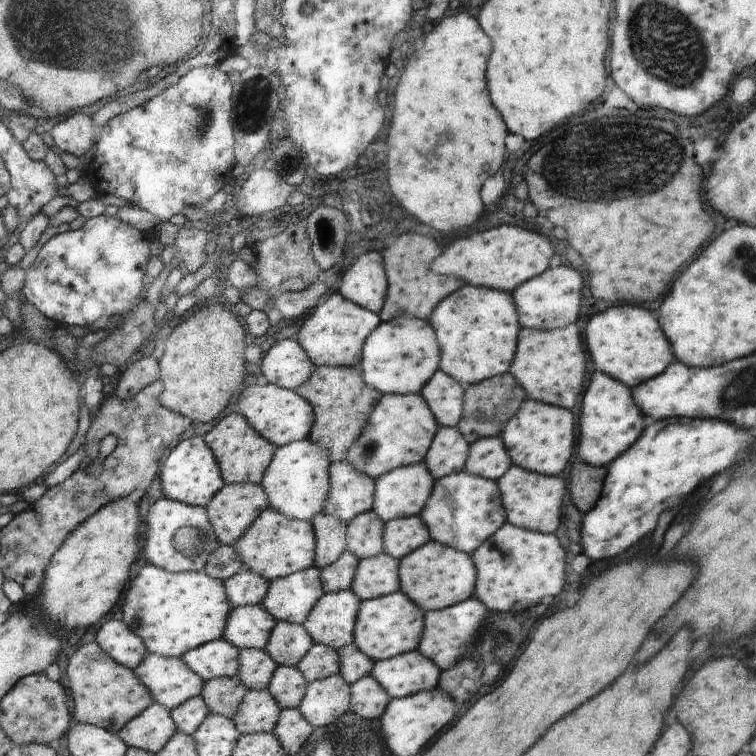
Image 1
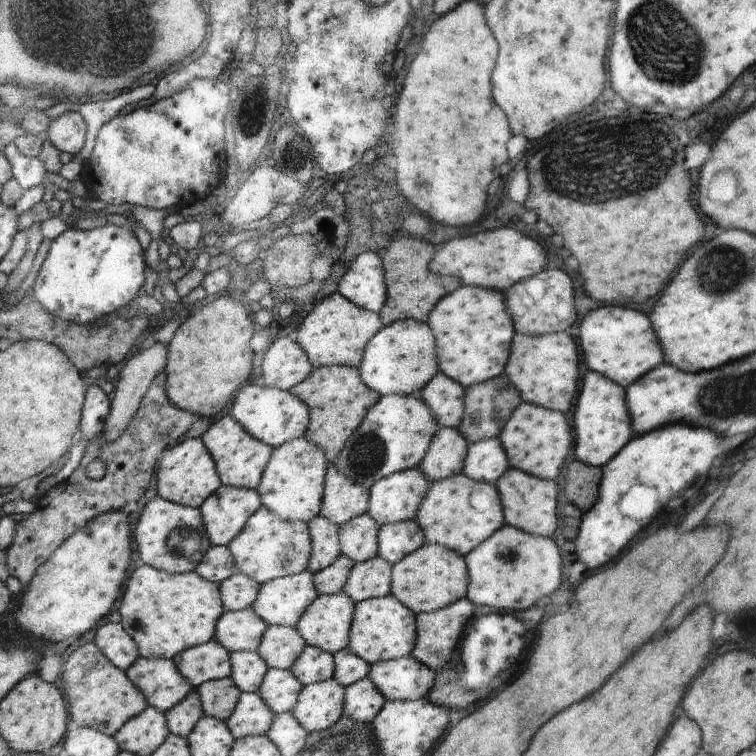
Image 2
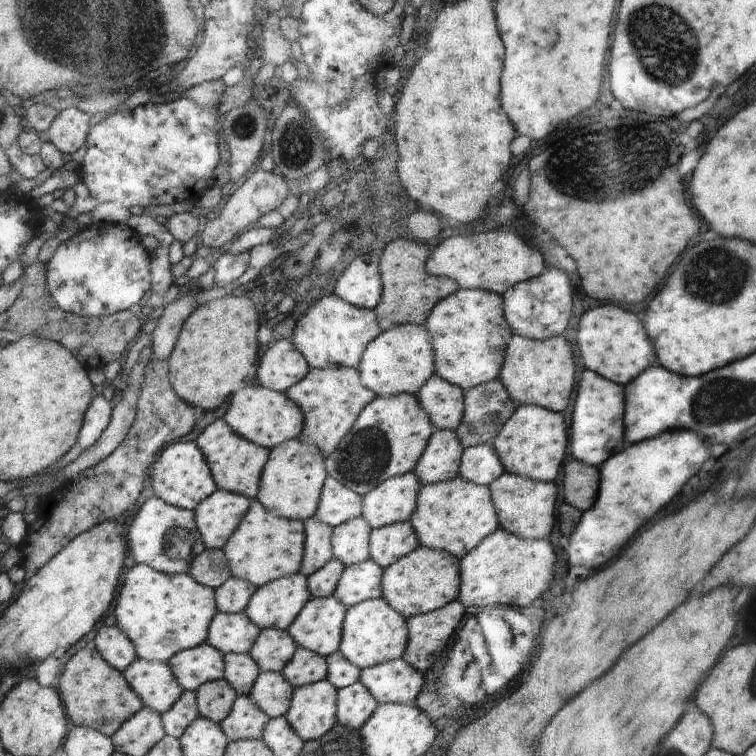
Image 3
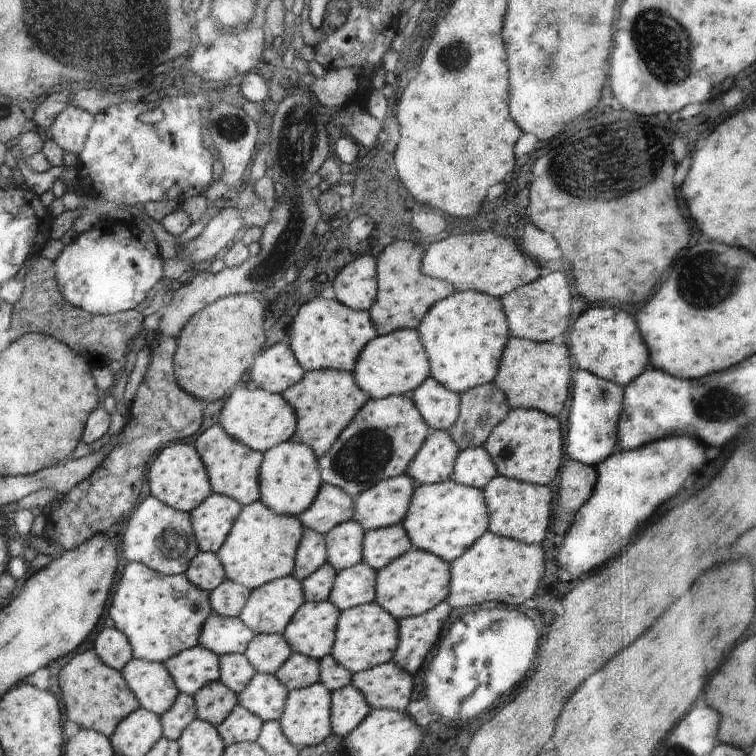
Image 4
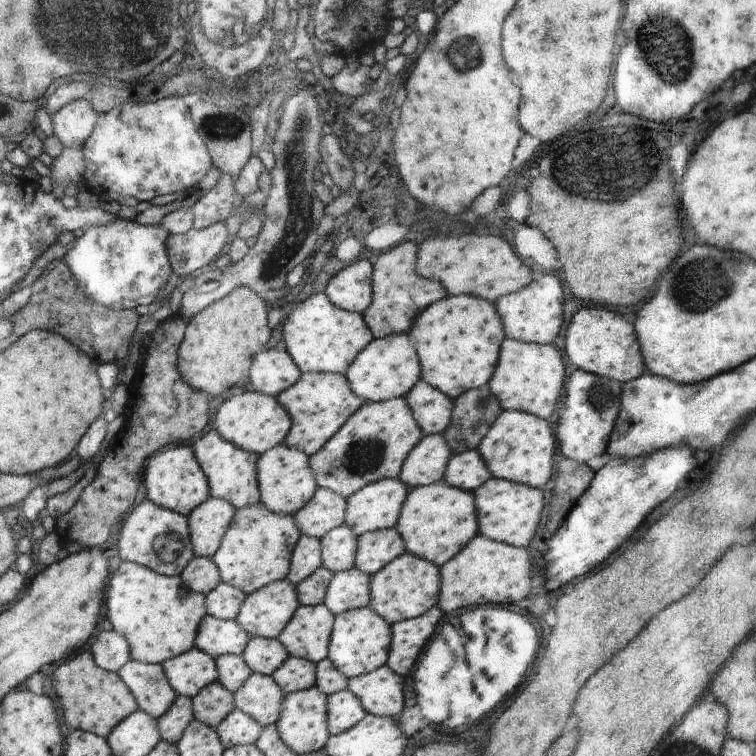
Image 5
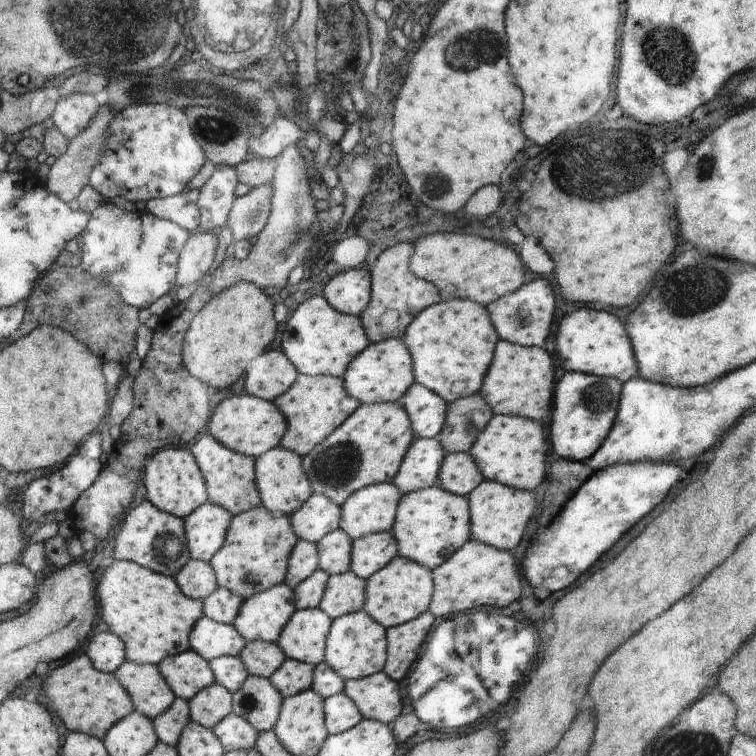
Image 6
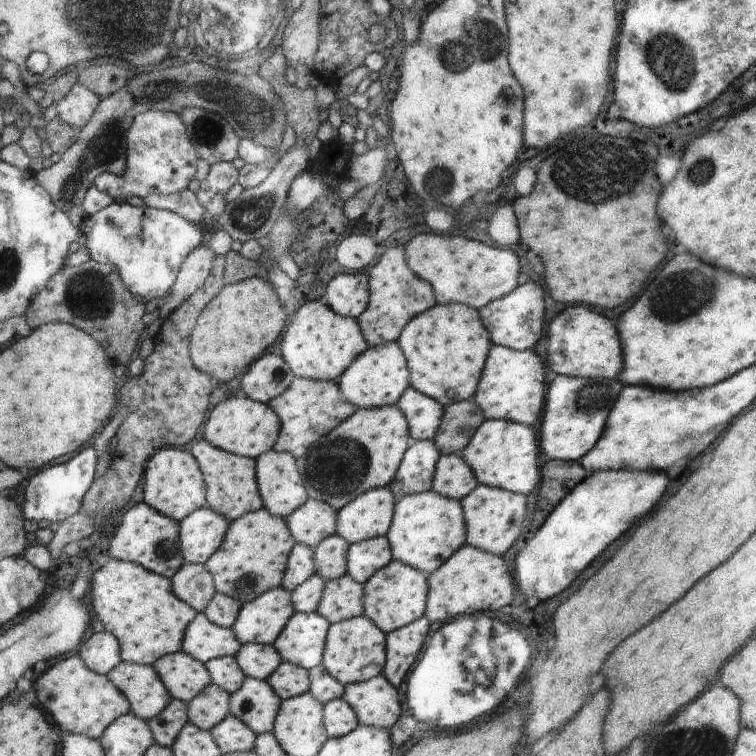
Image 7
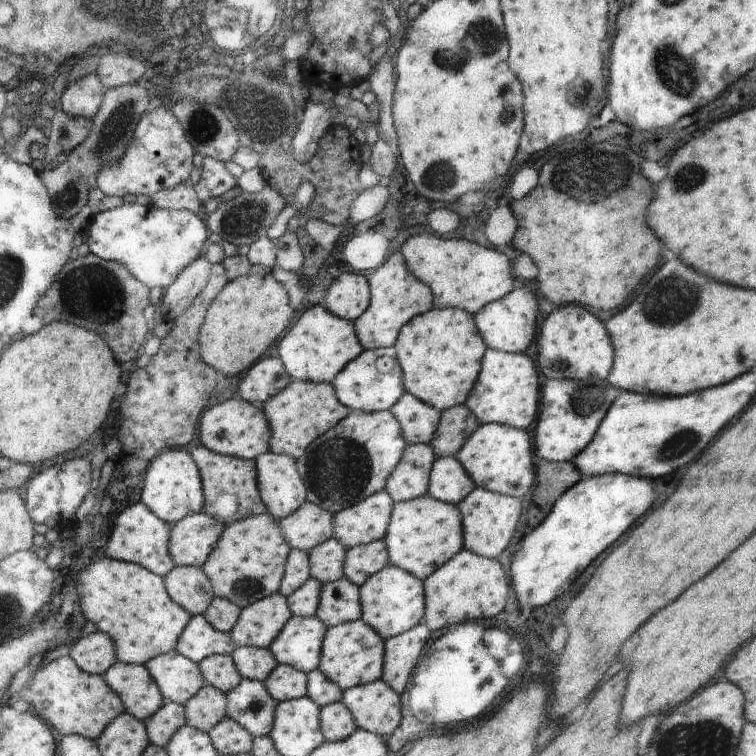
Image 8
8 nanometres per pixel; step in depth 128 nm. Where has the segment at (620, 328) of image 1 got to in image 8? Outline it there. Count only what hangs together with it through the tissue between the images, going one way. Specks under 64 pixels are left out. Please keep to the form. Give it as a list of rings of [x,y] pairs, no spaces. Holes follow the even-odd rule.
[[[562,306],[544,321],[540,334],[540,368],[548,378],[576,379],[581,381],[608,378],[614,362],[614,347],[604,324],[580,306]]]

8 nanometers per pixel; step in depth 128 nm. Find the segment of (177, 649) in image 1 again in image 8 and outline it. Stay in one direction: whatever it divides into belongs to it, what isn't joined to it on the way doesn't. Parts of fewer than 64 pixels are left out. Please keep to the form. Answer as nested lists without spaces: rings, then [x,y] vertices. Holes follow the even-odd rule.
[[[108,556],[94,561],[79,577],[76,584],[86,620],[94,622],[100,631],[112,636],[116,642],[118,660],[125,663],[147,665],[151,660],[178,649],[184,630],[192,622],[193,614],[172,598],[166,586],[166,577],[152,572],[141,564],[119,561]]]

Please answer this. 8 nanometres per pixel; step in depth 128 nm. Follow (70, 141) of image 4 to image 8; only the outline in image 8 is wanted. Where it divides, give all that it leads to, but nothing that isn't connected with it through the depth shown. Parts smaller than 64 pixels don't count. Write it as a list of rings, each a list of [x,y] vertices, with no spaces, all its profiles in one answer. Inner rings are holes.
[[[94,72],[69,83],[60,97],[59,106],[70,116],[93,119],[100,112],[106,97],[104,82]]]

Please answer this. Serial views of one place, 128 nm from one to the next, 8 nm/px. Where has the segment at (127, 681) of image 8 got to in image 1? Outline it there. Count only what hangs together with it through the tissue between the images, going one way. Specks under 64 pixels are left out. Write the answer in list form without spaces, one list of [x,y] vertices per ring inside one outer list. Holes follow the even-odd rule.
[[[149,653],[143,665],[135,671],[138,678],[150,688],[155,700],[171,711],[202,695],[206,688],[206,681],[188,666],[184,657],[168,658]]]

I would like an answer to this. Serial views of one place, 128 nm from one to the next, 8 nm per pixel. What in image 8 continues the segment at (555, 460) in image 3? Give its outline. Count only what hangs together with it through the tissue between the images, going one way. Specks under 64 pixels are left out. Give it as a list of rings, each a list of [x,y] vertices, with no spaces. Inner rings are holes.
[[[488,423],[484,426],[480,424],[480,430],[475,431],[476,438],[472,438],[472,442],[468,442],[468,446],[459,450],[455,457],[470,475],[472,482],[475,482],[476,487],[512,498],[520,498],[530,488],[534,488],[532,484],[536,476],[532,468],[532,446],[524,430]]]

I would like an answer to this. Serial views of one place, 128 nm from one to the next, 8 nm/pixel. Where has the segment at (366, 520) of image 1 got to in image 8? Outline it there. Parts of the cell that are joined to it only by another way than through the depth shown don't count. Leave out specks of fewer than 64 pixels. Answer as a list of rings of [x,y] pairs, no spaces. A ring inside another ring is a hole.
[[[330,537],[309,552],[310,577],[322,584],[340,580],[344,576],[344,558],[347,558],[347,552],[343,543]]]

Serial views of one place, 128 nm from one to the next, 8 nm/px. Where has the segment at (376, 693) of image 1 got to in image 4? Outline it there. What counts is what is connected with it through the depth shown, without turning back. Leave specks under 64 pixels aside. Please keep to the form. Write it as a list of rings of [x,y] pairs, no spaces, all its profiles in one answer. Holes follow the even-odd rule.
[[[350,683],[332,694],[332,732],[341,737],[352,733],[371,714],[371,706]]]

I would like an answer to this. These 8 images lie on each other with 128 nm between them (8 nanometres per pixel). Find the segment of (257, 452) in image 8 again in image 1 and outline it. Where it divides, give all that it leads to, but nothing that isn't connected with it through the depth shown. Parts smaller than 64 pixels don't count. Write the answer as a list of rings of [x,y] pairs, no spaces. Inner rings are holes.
[[[270,383],[245,387],[239,394],[238,414],[247,418],[248,424],[278,448],[310,437],[315,424],[315,409],[294,389]]]

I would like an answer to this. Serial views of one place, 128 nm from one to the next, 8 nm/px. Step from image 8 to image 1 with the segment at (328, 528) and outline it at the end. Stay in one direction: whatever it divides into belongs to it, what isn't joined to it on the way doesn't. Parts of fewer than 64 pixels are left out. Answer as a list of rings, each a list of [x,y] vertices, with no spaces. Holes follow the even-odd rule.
[[[347,459],[331,462],[329,477],[330,492],[324,513],[347,523],[374,509],[375,480],[352,468]]]

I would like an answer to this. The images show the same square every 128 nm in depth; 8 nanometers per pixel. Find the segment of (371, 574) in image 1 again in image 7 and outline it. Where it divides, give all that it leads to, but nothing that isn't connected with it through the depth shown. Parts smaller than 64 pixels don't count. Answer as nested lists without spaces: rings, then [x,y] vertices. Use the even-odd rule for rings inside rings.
[[[345,574],[342,578],[326,580],[322,604],[317,613],[329,623],[350,620],[363,615],[364,585]]]

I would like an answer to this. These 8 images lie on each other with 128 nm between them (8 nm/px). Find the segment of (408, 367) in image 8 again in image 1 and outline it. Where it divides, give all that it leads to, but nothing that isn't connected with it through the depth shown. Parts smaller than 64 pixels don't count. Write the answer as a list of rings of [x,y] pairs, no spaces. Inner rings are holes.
[[[465,284],[464,290],[456,290],[452,298],[444,298],[444,306],[433,312],[429,321],[438,333],[442,347],[439,370],[465,385],[509,373],[522,332],[512,294]]]

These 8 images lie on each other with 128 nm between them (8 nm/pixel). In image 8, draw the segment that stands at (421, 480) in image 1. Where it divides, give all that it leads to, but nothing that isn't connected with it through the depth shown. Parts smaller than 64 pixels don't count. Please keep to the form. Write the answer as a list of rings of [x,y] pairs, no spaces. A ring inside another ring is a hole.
[[[387,489],[349,505],[334,515],[333,535],[346,548],[382,540],[391,524],[395,501]]]

